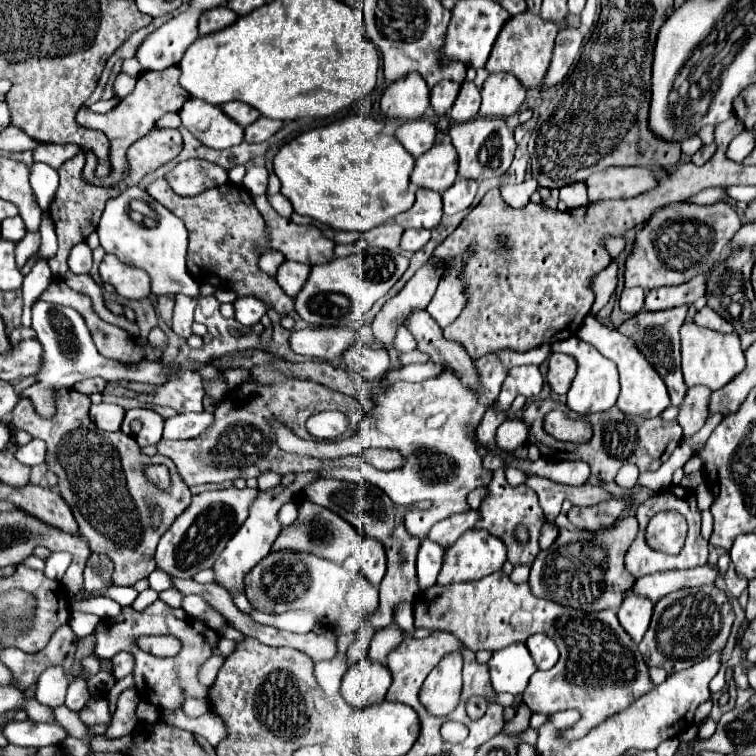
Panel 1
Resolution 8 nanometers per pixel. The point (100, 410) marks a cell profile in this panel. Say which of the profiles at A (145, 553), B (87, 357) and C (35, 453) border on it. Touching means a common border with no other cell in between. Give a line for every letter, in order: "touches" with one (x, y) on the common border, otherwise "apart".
A: touches (96, 425)
B: apart
C: apart

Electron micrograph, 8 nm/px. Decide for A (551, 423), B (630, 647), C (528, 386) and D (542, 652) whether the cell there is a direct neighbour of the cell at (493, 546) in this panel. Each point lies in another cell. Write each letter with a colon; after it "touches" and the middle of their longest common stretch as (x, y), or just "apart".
A: apart
B: touches (468, 581)
C: apart
D: apart

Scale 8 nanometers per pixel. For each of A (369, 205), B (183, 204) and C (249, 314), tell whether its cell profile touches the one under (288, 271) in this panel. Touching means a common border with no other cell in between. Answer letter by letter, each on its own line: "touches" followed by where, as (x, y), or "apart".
A: apart
B: touches (282, 289)
C: apart

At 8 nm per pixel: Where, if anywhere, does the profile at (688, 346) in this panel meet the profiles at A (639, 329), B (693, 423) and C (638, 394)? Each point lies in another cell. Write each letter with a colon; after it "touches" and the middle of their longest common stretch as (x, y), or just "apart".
A: touches (680, 356)
B: touches (702, 385)
C: apart

